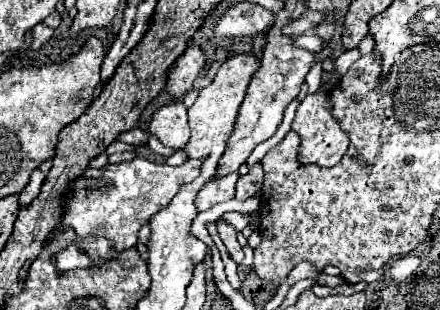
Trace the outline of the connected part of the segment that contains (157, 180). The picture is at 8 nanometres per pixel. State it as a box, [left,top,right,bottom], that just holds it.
[51,158,201,250]

